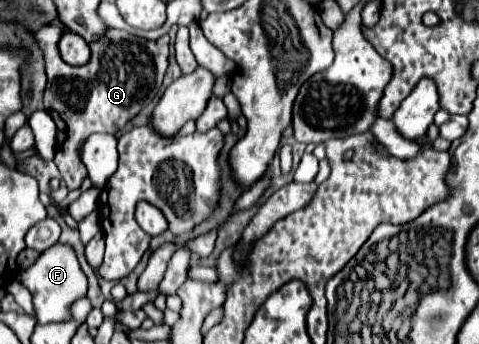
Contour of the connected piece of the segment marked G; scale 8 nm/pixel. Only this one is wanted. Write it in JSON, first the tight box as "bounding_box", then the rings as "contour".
{"bounding_box":[37,26,169,190],"contour":[[[43,26],[37,32],[37,42],[45,54],[47,90],[45,110],[59,126],[55,144],[55,164],[69,190],[75,190],[85,180],[87,172],[79,158],[79,146],[95,132],[117,134],[133,120],[159,92],[169,58],[169,36],[155,42],[131,36],[123,30],[107,30],[107,34],[91,44],[91,60],[85,66],[69,66],[59,58],[55,30]]]}

